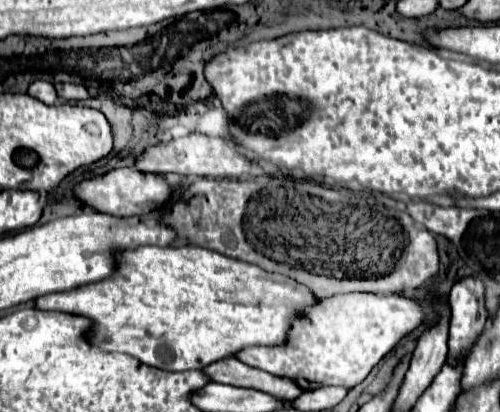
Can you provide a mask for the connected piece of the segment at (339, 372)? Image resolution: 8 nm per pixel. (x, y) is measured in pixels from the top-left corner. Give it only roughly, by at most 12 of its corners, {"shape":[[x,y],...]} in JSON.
{"shape":[[346,293],[284,347],[236,357],[272,375],[358,385],[428,321],[416,299]]}

